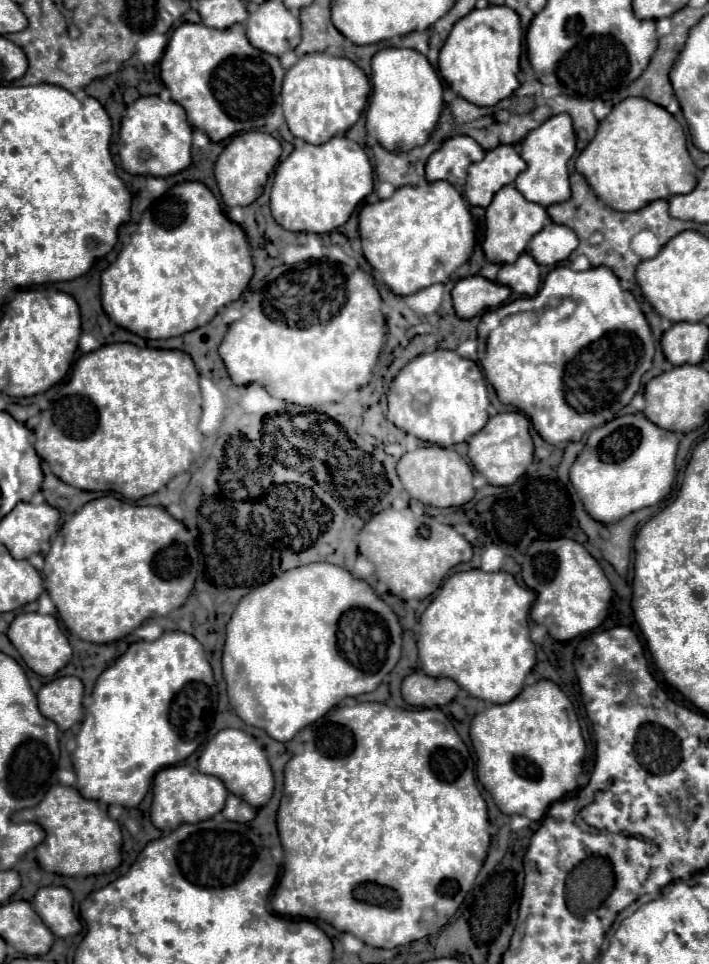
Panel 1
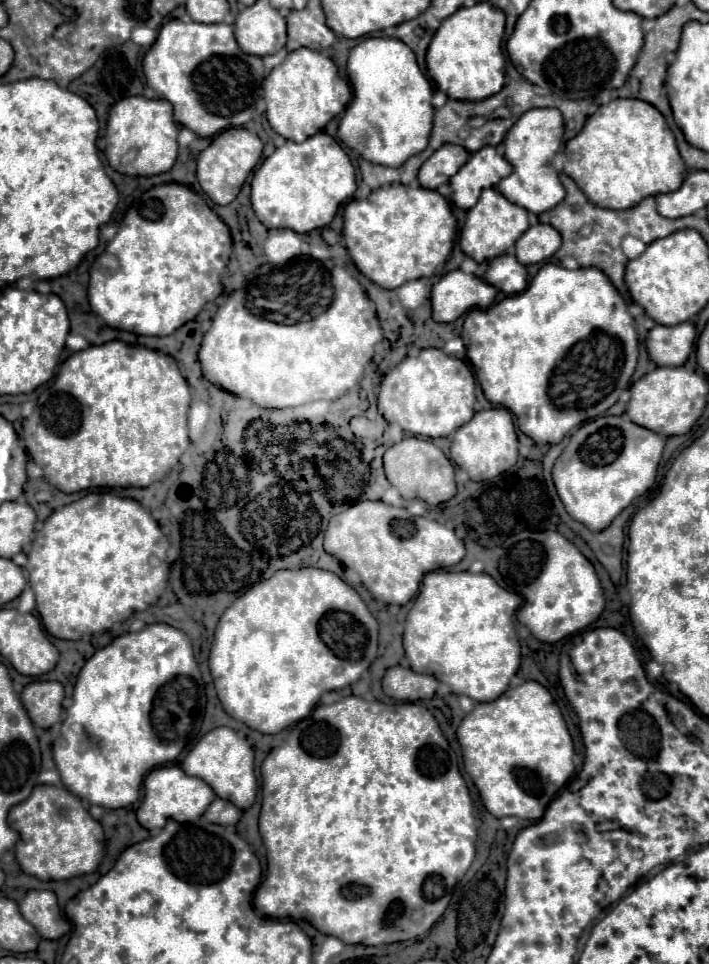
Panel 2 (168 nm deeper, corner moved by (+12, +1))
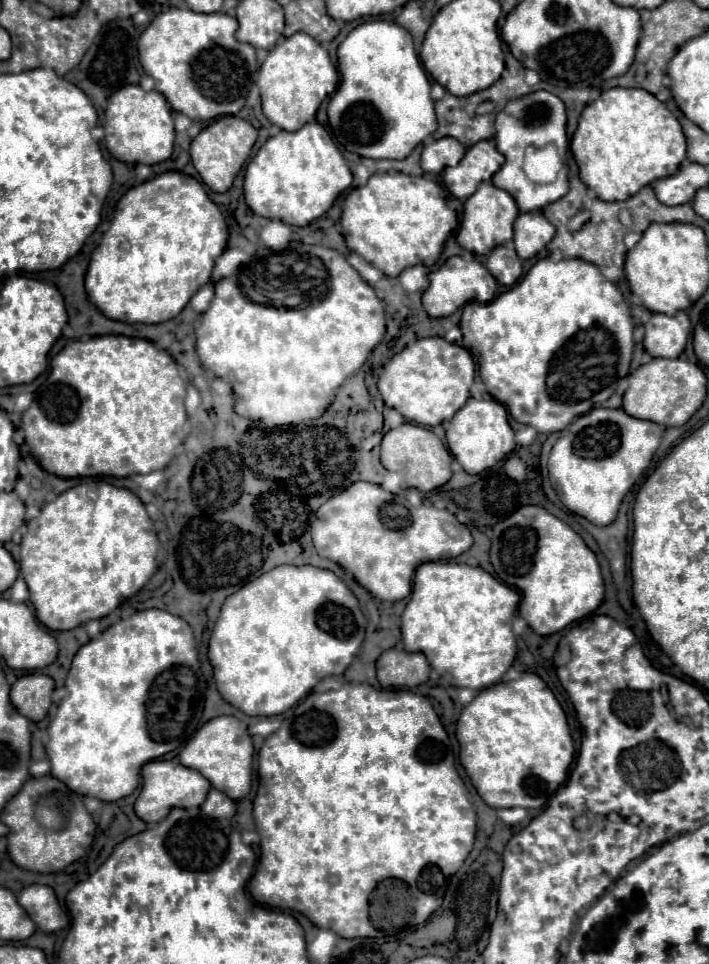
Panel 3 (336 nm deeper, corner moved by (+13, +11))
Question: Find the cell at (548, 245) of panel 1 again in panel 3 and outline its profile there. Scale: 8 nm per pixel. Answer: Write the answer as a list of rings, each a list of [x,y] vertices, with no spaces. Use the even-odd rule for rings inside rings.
[[[520,213],[514,221],[514,247],[520,259],[530,259],[554,237],[554,225],[542,213]]]

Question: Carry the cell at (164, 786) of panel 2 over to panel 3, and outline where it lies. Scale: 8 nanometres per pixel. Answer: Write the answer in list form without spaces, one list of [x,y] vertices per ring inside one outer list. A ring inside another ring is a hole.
[[[154,759],[142,767],[141,776],[141,791],[134,803],[134,811],[146,823],[162,821],[174,807],[180,809],[200,807],[202,801],[206,799],[206,793],[210,791],[210,783],[202,777],[202,773],[188,769],[176,760]]]

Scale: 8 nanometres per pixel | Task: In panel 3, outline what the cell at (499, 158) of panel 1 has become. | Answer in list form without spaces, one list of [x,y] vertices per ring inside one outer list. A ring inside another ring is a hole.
[[[480,141],[466,151],[458,165],[446,167],[442,179],[454,197],[468,199],[478,183],[490,181],[502,163],[504,157],[498,153],[494,141]]]

